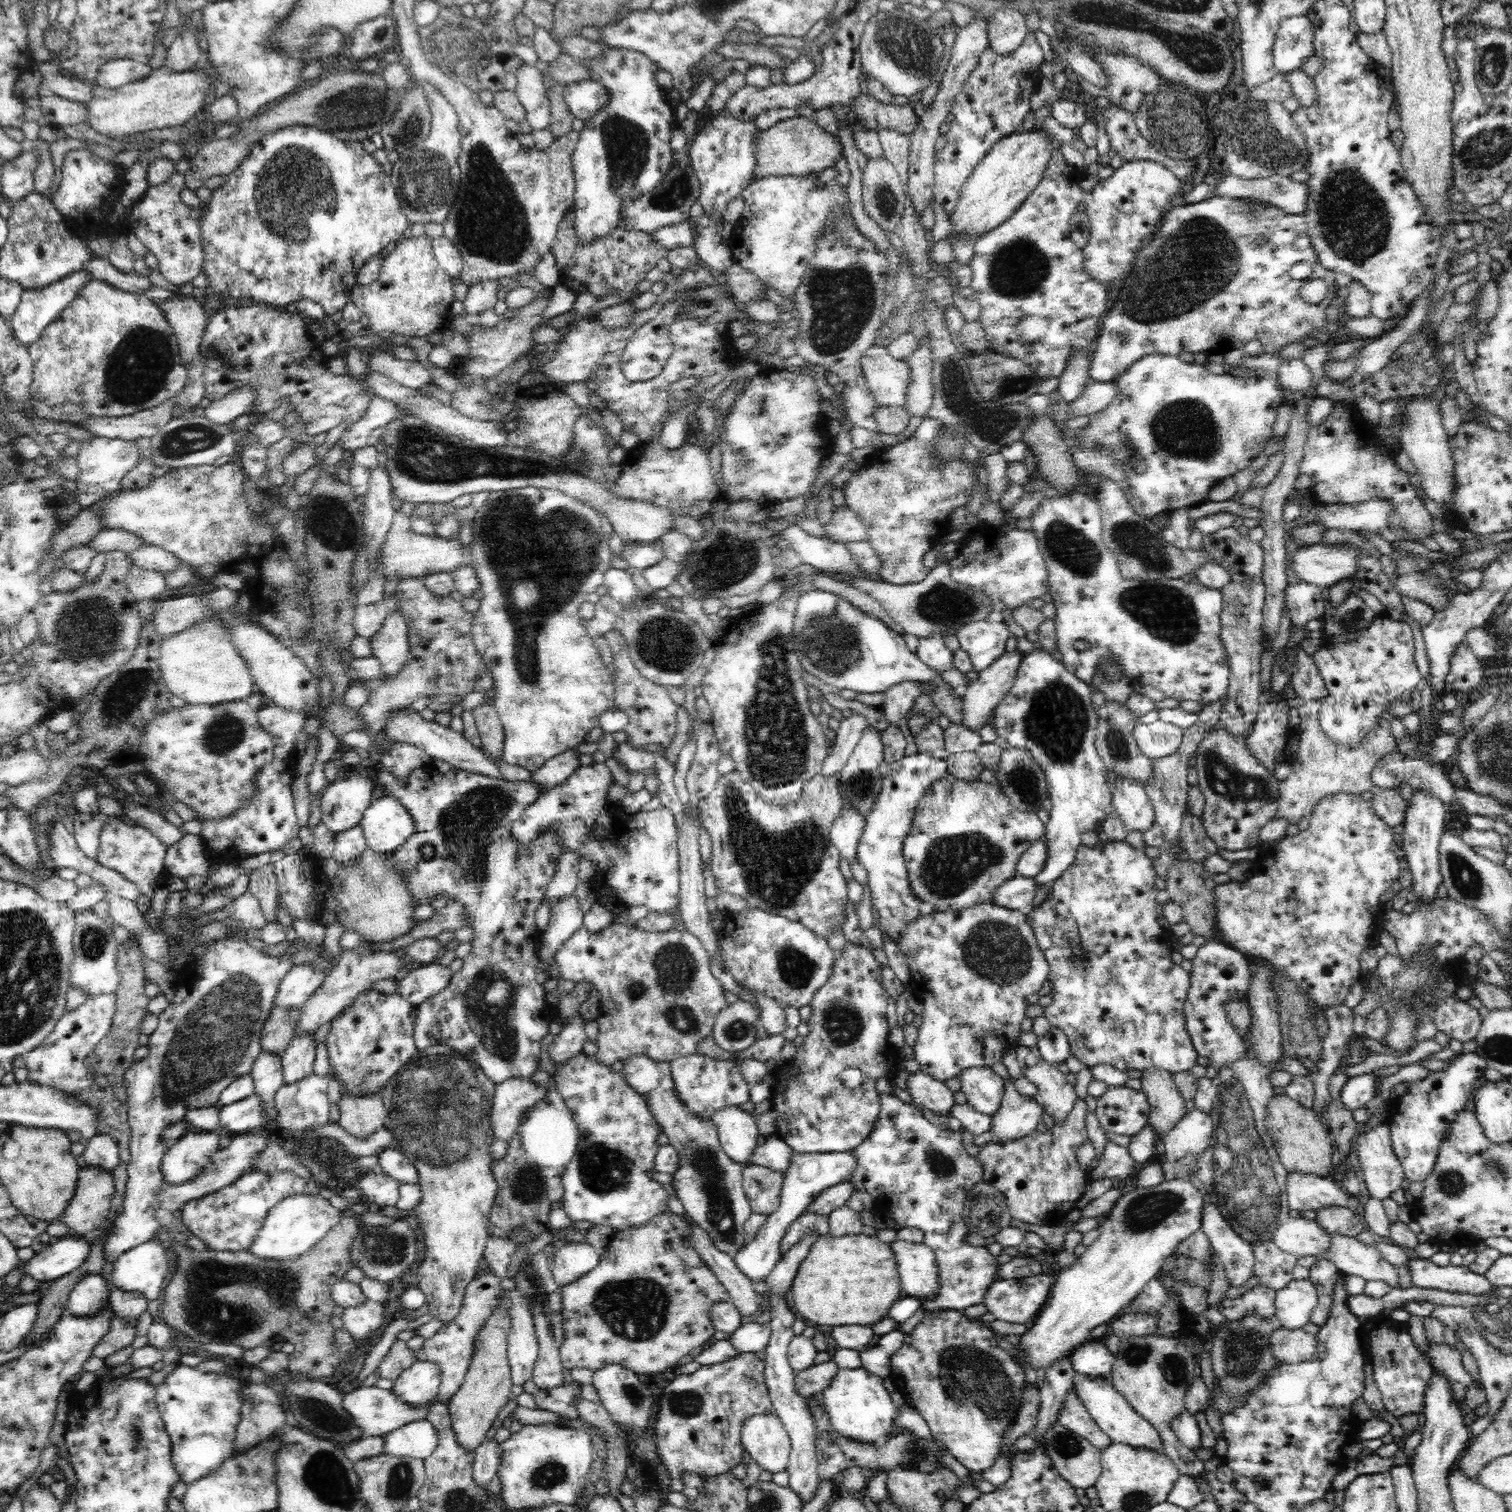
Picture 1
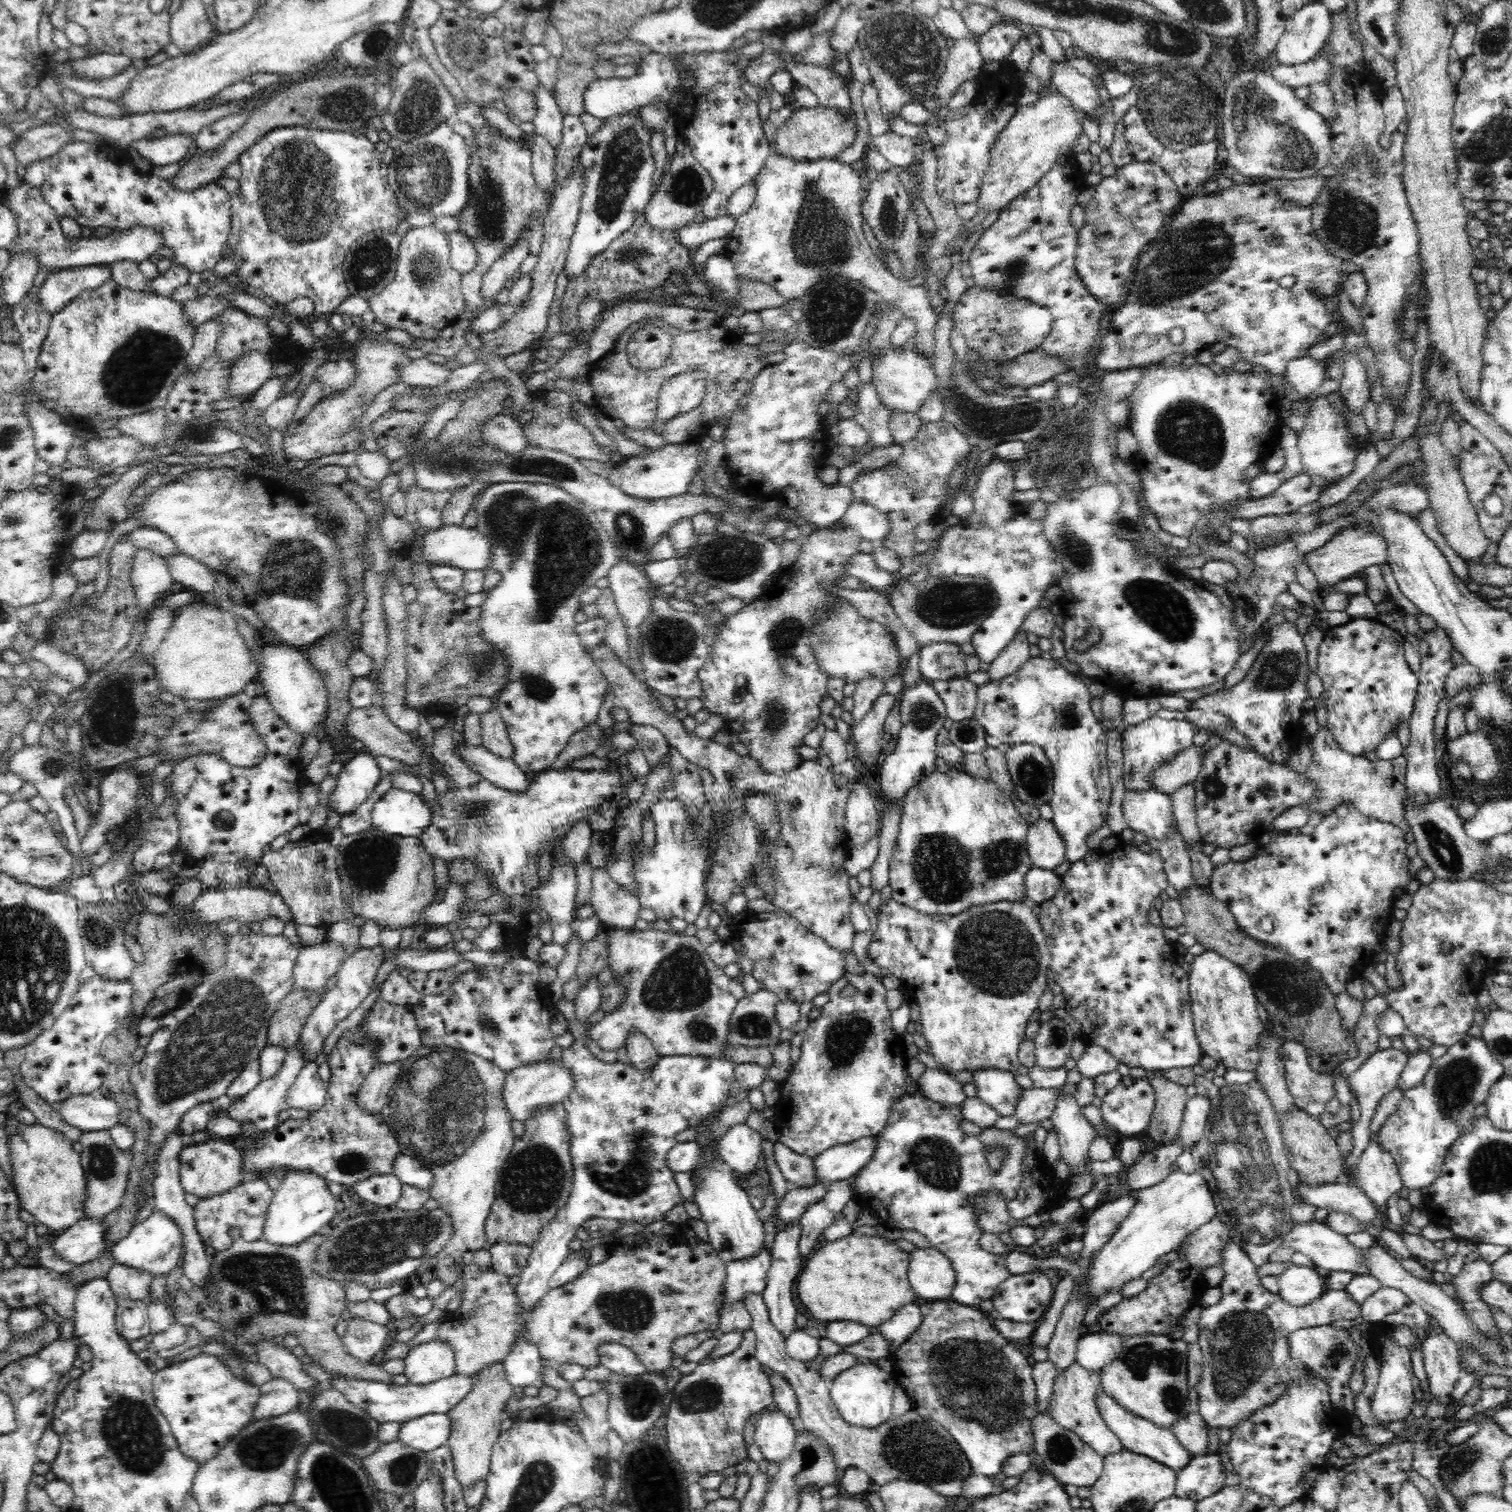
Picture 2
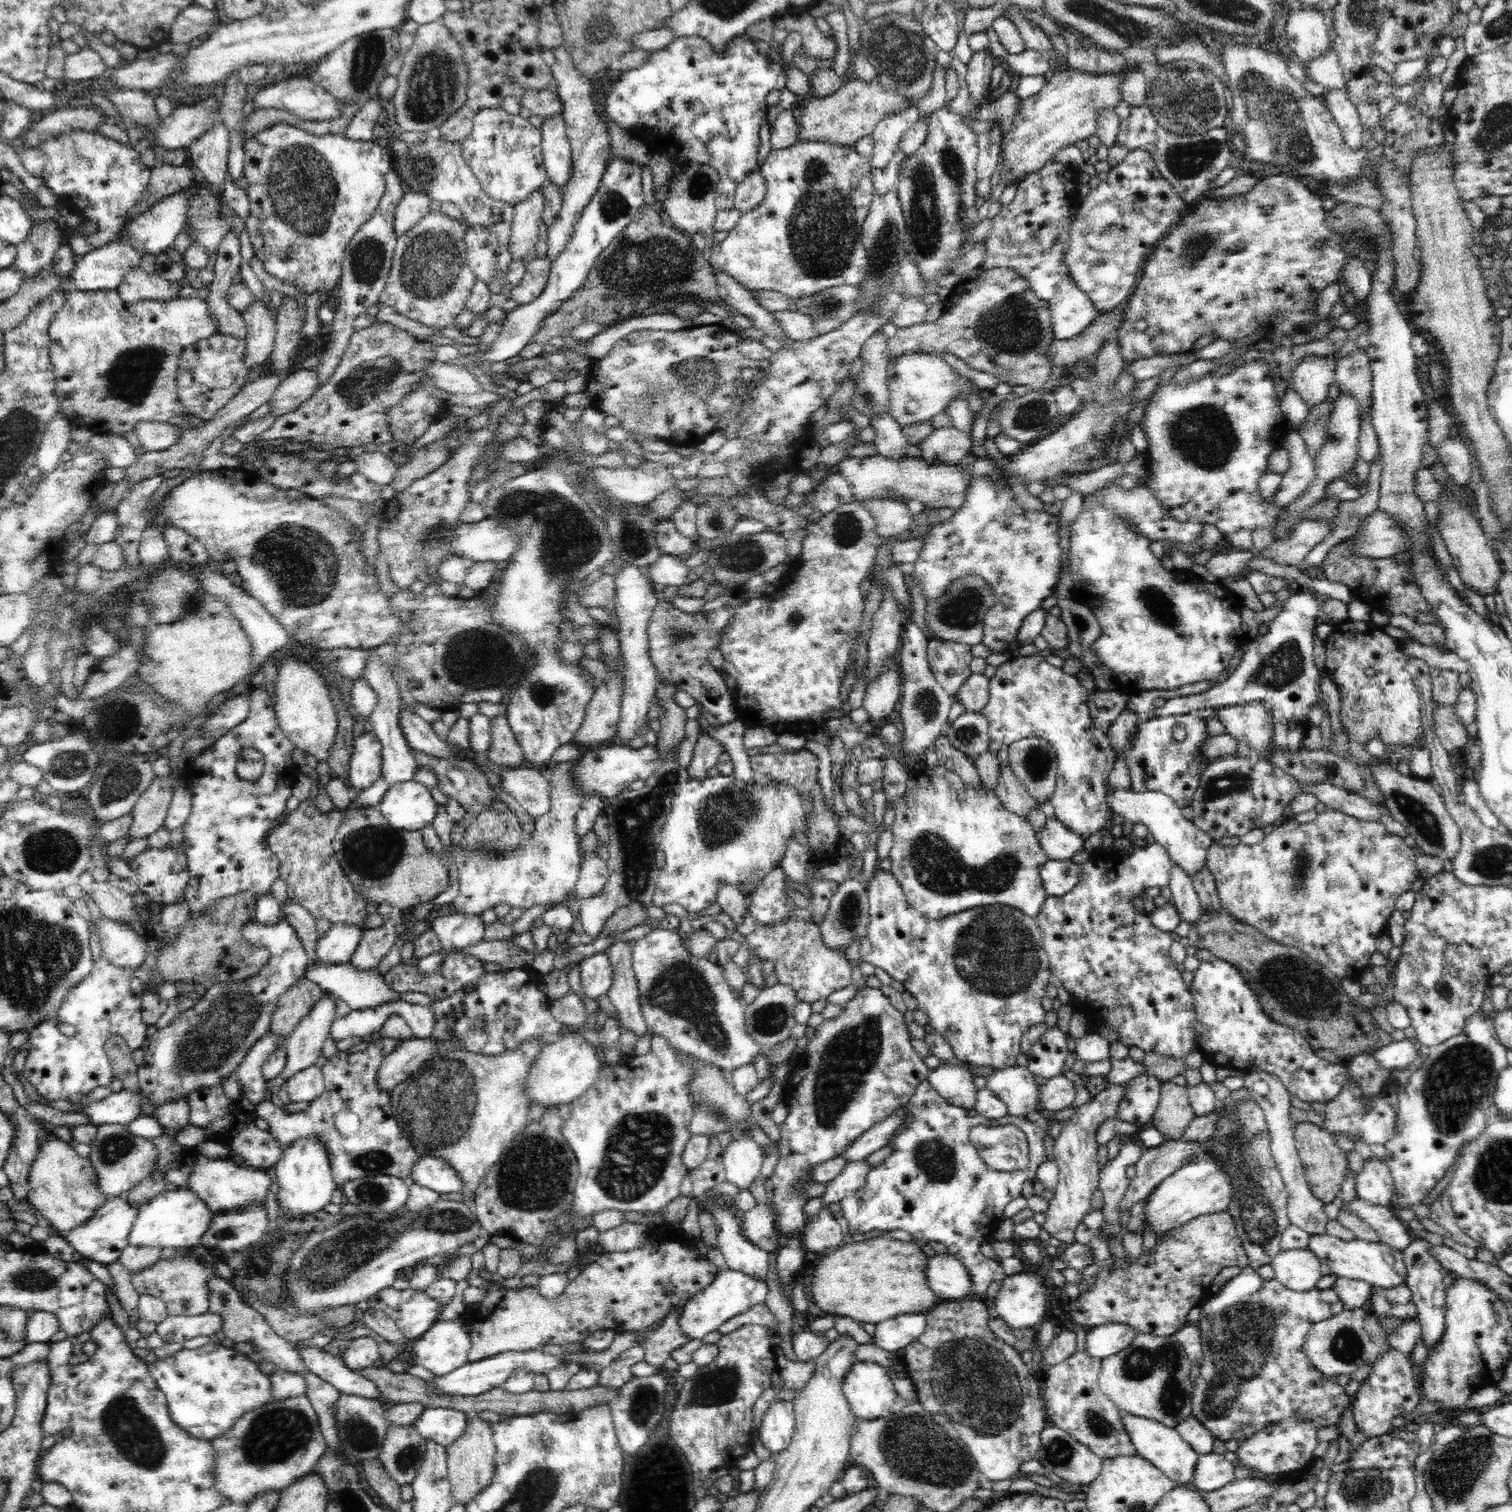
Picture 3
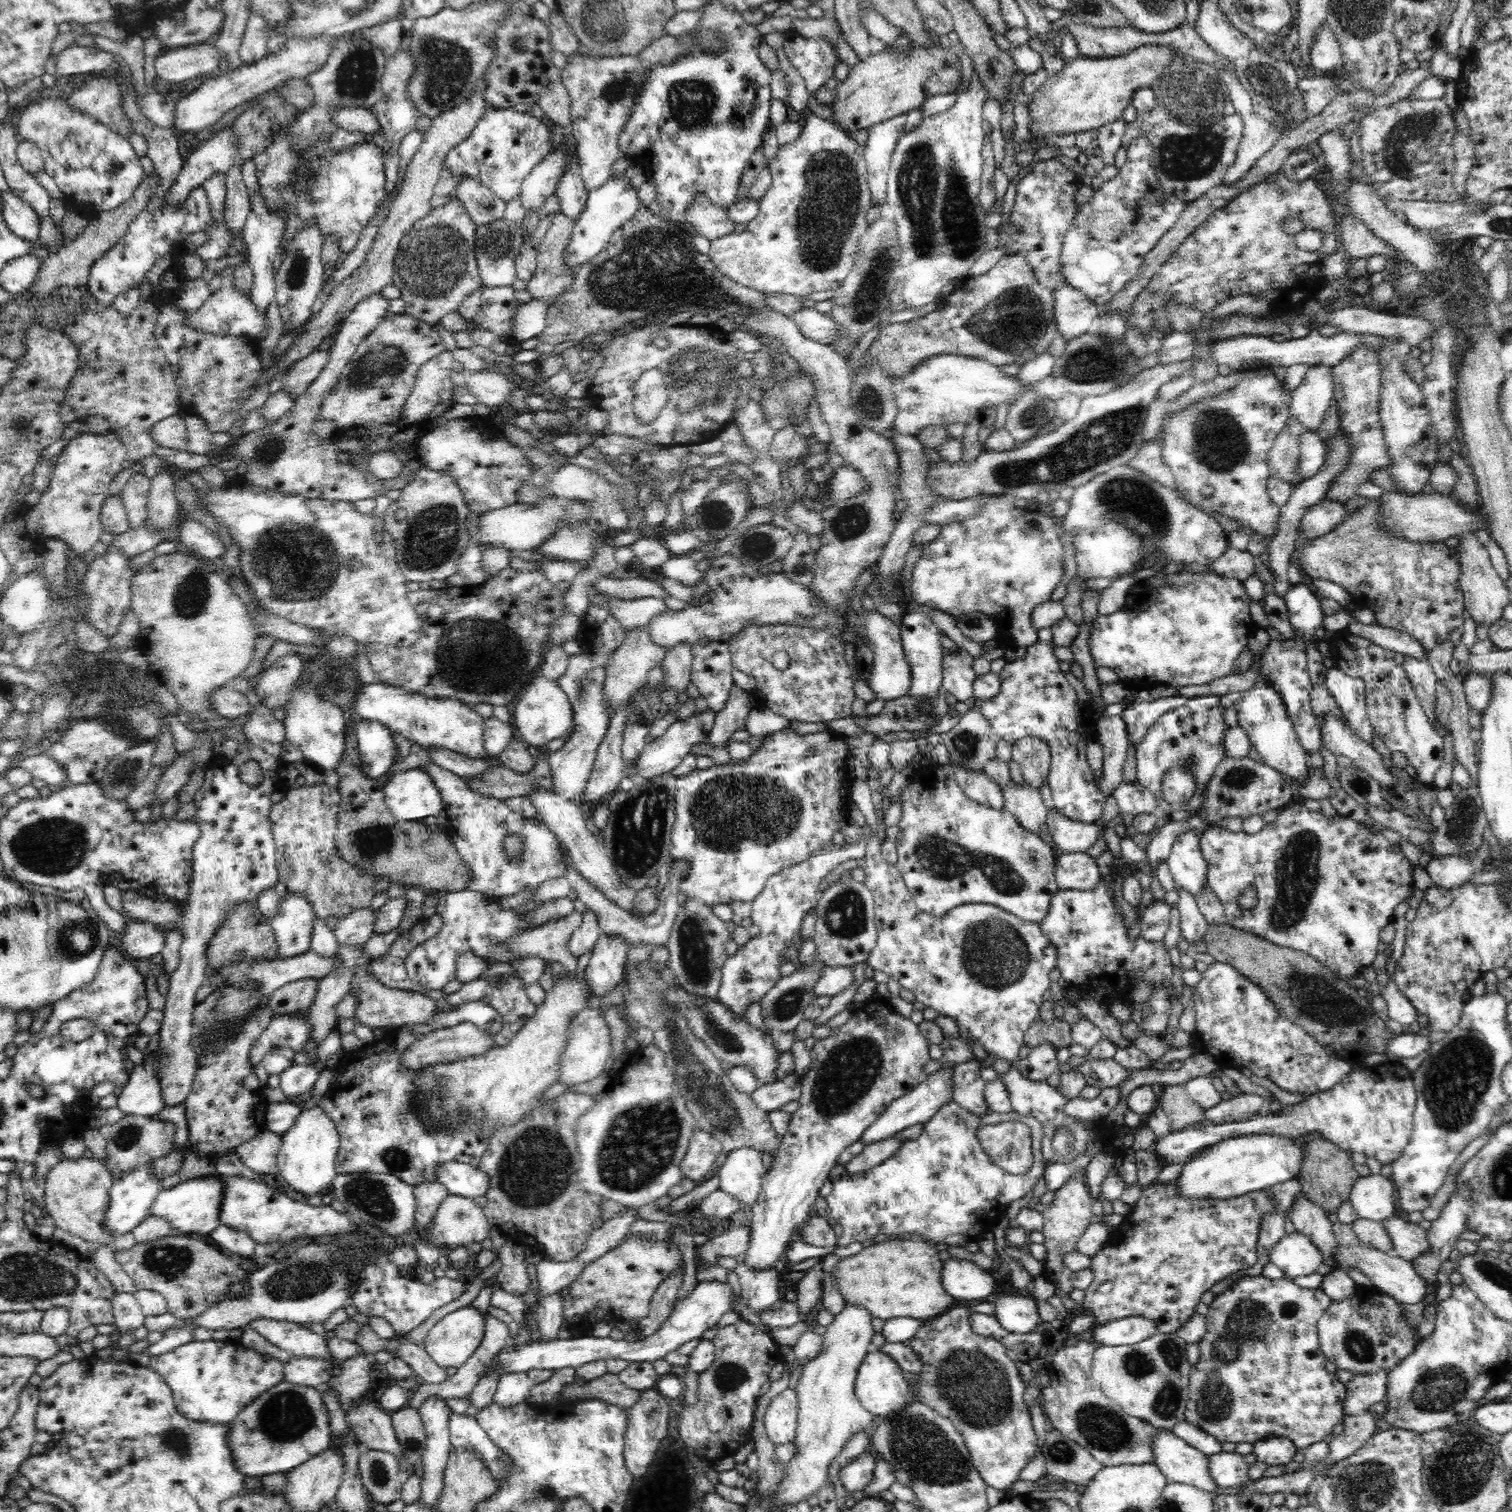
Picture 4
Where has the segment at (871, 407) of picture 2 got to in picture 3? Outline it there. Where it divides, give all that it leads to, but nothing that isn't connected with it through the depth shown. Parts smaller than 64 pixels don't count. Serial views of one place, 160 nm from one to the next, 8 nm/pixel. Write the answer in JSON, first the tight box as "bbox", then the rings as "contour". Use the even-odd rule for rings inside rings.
{"bbox":[870,412,909,460],"contour":[[[889,412],[870,416],[870,425],[875,428],[874,445],[878,455],[886,459],[899,460],[907,457],[906,448],[909,446],[901,426]]]}

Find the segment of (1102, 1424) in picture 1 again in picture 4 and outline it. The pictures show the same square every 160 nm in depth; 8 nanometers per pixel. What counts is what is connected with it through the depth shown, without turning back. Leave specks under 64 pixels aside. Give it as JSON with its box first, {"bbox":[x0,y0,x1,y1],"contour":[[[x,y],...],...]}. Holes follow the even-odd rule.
{"bbox":[1153,1428,1218,1494],"contour":[[[1160,1428],[1157,1438],[1153,1441],[1153,1456],[1154,1464],[1168,1483],[1188,1484],[1210,1494],[1218,1488],[1210,1477],[1209,1457],[1176,1437],[1170,1429]]]}

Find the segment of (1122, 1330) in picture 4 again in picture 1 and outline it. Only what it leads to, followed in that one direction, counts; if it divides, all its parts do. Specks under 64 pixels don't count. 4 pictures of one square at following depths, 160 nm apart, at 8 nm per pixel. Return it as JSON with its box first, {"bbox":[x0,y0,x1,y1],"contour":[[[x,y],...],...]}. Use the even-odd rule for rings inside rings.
{"bbox":[1071,1340,1115,1380],"contour":[[[1090,1340],[1082,1346],[1077,1346],[1071,1354],[1071,1359],[1077,1373],[1110,1380],[1115,1356],[1103,1340]]]}

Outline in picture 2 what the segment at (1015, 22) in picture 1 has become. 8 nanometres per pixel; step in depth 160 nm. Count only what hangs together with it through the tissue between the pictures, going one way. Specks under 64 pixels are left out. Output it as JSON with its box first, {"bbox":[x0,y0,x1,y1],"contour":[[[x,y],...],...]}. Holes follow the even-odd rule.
{"bbox":[979,23,1026,67],"contour":[[[999,23],[979,37],[980,55],[984,67],[1002,63],[1012,52],[1012,46],[1026,38],[1026,35],[1014,23]]]}

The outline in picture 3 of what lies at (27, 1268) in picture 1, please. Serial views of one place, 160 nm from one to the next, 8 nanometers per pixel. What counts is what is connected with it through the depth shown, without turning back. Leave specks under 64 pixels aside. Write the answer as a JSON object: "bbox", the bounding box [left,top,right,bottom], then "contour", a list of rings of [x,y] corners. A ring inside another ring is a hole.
{"bbox":[66,1194,139,1266],"contour":[[[126,1194],[107,1198],[105,1204],[96,1210],[96,1213],[82,1226],[66,1232],[68,1243],[80,1256],[86,1255],[96,1262],[109,1266],[119,1258],[122,1251],[128,1246],[128,1234],[132,1230],[132,1224],[137,1220],[139,1208],[128,1201]]]}

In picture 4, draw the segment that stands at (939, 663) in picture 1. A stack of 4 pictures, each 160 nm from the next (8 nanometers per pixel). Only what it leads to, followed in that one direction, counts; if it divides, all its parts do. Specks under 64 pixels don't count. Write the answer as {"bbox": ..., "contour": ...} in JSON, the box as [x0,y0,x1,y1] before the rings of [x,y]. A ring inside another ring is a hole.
{"bbox":[942,648,976,702],"contour":[[[959,648],[957,653],[944,650],[942,658],[942,686],[953,694],[958,701],[964,702],[974,694],[976,671],[973,667],[974,657],[967,650]]]}

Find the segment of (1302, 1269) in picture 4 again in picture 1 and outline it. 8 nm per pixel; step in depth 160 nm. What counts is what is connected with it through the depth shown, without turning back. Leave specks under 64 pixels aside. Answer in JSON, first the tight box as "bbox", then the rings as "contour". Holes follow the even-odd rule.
{"bbox":[1275,1278,1317,1329],"contour":[[[1309,1278],[1292,1279],[1275,1296],[1275,1316],[1281,1327],[1302,1329],[1317,1305],[1316,1285]]]}

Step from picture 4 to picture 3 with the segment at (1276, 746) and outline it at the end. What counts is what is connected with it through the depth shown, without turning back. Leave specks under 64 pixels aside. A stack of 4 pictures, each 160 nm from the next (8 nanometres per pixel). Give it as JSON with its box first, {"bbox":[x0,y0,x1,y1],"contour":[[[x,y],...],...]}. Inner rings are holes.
{"bbox":[1215,703,1275,756],"contour":[[[1240,703],[1216,709],[1215,715],[1223,722],[1225,733],[1246,742],[1255,755],[1262,756],[1266,750],[1275,751],[1272,713],[1264,703]]]}

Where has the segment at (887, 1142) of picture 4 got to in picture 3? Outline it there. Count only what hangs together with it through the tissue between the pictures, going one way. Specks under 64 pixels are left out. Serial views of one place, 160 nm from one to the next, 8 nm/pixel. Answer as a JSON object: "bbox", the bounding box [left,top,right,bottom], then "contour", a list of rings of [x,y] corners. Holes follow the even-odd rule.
{"bbox":[822,1159,872,1209],"contour":[[[866,1159],[848,1163],[834,1180],[826,1183],[827,1187],[822,1194],[825,1209],[830,1204],[840,1204],[846,1196],[864,1186],[865,1178],[872,1169]]]}

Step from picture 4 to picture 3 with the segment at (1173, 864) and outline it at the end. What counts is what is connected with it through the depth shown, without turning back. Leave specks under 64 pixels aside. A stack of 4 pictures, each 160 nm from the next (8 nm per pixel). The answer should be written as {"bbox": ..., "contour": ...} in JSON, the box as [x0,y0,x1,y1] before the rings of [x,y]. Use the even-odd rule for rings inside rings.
{"bbox":[1107,788,1213,876],"contour":[[[1108,788],[1107,806],[1111,812],[1119,814],[1133,824],[1142,823],[1148,827],[1150,836],[1161,844],[1170,855],[1173,864],[1181,867],[1188,876],[1194,876],[1200,872],[1207,862],[1208,848],[1211,847],[1213,838],[1206,831],[1198,828],[1193,821],[1188,820],[1180,812],[1180,807],[1174,799],[1163,792],[1146,791],[1136,792],[1132,790],[1116,790]]]}

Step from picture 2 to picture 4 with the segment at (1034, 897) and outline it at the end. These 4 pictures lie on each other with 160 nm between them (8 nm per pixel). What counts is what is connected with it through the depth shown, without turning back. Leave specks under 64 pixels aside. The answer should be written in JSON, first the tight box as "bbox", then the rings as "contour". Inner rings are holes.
{"bbox":[1054,852,1100,890],"contour":[[[1086,852],[1064,853],[1054,866],[1058,890],[1092,890],[1100,882],[1098,863]]]}

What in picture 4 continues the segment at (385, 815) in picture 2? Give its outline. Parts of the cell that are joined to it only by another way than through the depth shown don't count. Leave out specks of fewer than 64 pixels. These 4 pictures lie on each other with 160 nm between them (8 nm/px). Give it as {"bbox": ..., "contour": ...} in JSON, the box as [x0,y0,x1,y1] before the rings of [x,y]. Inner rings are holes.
{"bbox":[384,767,445,821],"contour":[[[422,767],[393,774],[384,785],[386,805],[396,820],[419,821],[445,810],[440,789]]]}

